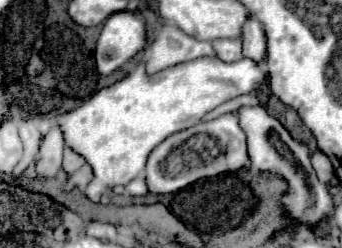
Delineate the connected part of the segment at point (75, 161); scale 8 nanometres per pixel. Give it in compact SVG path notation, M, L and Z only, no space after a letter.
M69 147L65 149L65 157L63 157L63 171L67 173L67 175L73 175L77 169L81 169L83 167L83 157L81 155L77 155L77 153L73 153Z

